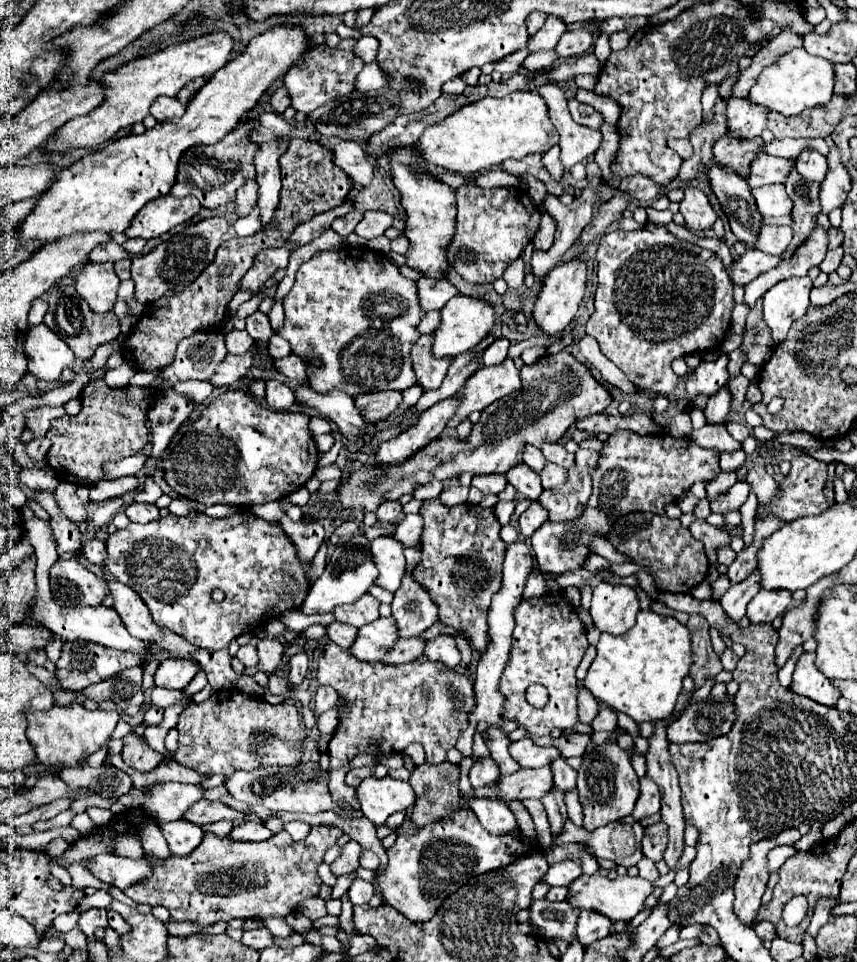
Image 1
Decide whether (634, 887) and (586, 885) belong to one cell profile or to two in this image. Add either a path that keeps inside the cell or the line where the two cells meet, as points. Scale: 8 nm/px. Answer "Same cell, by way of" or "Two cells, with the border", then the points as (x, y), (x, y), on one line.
Same cell, by way of (610, 890)

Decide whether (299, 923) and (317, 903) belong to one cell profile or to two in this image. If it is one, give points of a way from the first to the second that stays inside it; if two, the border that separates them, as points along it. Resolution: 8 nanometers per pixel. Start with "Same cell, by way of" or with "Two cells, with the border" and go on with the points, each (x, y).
Two cells, with the border (297, 911), (314, 921)

